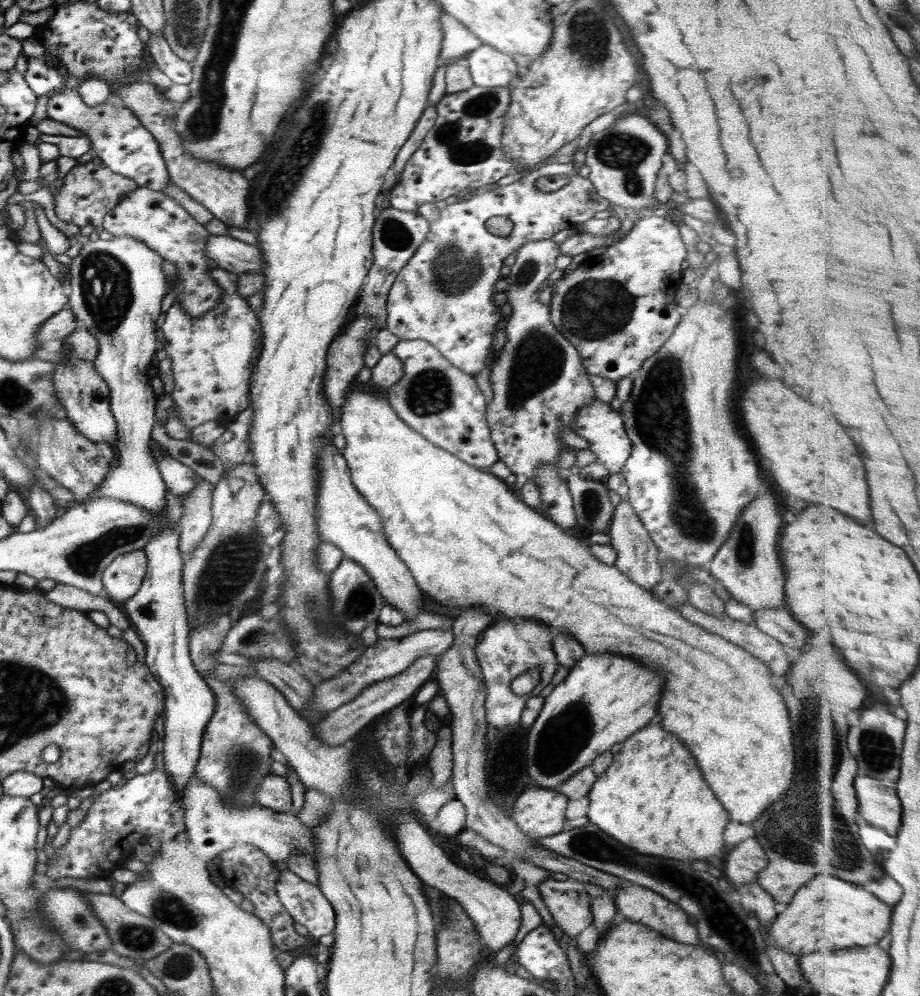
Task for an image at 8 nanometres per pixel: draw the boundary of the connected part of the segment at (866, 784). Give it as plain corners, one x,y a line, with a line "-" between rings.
863,775
857,780
862,816
870,824
884,828
892,836
898,836
904,820
904,808
898,790
886,786
883,780
870,778
868,775

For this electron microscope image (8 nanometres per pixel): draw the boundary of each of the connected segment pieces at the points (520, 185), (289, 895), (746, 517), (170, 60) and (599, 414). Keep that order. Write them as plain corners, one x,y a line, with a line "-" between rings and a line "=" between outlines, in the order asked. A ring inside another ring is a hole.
573,162
542,165
541,168
529,171
518,181
506,186
494,185
482,195
472,191
448,201
446,207
441,210
440,218
430,223
426,240
418,246
418,250
398,273
390,287
386,305
387,329
394,336
398,336
399,340
420,339
429,342
452,366
475,376
486,368
486,361
492,359
494,335
506,318
506,308
496,306
493,301
494,283
502,278
504,259
527,242
552,238
561,230
586,222
596,212
611,210
611,206
612,204
597,193
588,177
578,175
-
551,175
566,175
569,182
560,190
540,190
539,183
549,179
-
492,216
504,216
512,220
513,229
508,236
497,236
486,229
486,221
=
285,869
281,871
275,887
286,912
294,922
305,926
310,935
317,939
333,932
335,912
318,885
=
764,492
748,505
734,523
726,542
708,565
709,574
722,583
728,597
750,606
753,611
780,608
784,604
784,570
778,558
778,528
782,518
772,494
=
150,33
150,39
145,47
148,49
148,54
152,56
154,63
158,65
158,69
164,72
170,81
180,85
191,85
193,69
186,60
178,58
172,52
164,37
=
595,398
588,406
580,408
576,413
573,431
590,442
589,450
596,454
597,462
604,464
610,475
622,472
631,453
631,440
626,434
621,414
612,410
610,403

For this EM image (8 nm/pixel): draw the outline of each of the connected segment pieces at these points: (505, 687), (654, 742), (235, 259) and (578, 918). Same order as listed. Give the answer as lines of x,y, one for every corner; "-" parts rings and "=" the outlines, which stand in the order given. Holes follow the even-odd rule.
506,620
506,622
494,622
489,629
482,630
478,637
478,645
475,646
475,653
481,666
481,671
486,683
485,717
489,726
504,728
510,724
521,722
521,714
526,706
526,701
533,696
539,695
543,688
546,688
556,670
557,661
552,646
552,638
558,632
536,622
528,620
-
539,668
540,680
531,693
516,695
510,689
510,684
514,678
532,670
=
646,726
634,736
626,738
622,744
622,752
614,756
610,770
597,776
587,796
589,822
620,844
634,848
640,854
674,860
706,860
723,852
725,842
722,834
730,816
704,782
694,756
682,746
682,742
674,734
666,734
660,726
=
211,235
205,246
205,253
214,266
234,274
262,272
264,262
261,250
230,235
=
548,878
538,885
538,890
556,926
565,933
564,939
576,940
582,930
593,924
590,896
583,883

